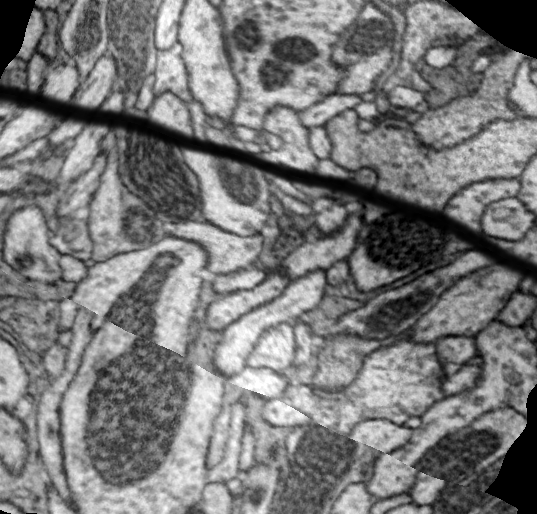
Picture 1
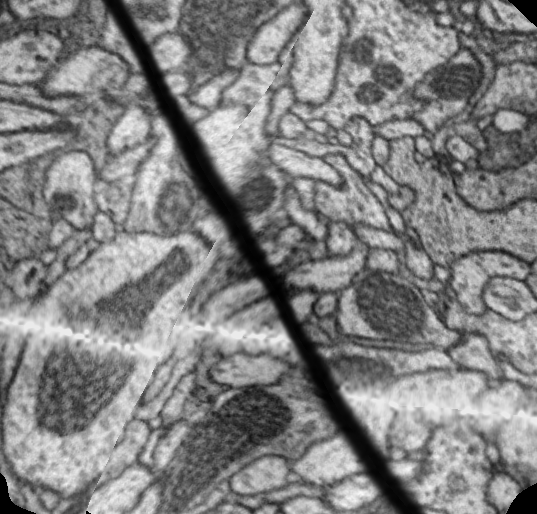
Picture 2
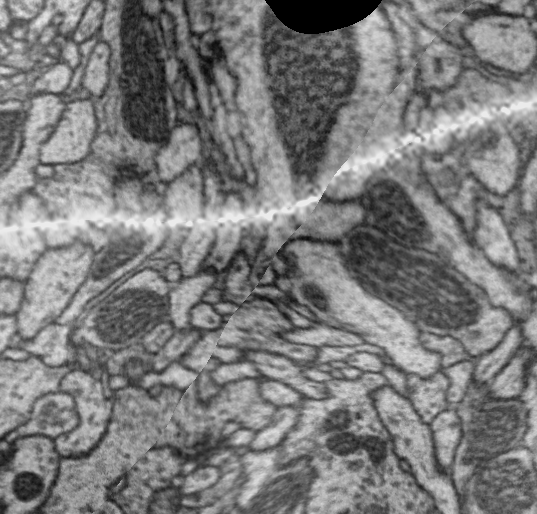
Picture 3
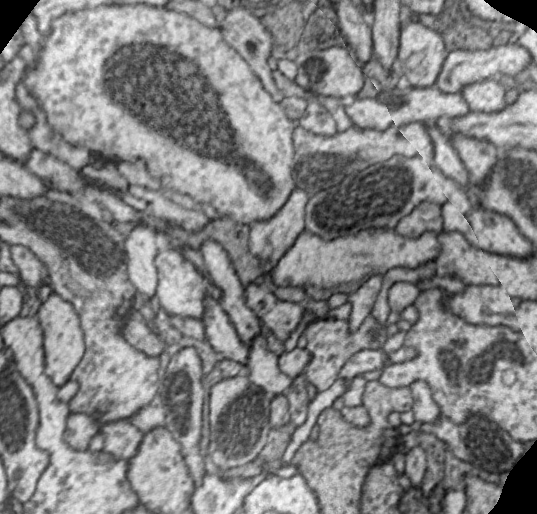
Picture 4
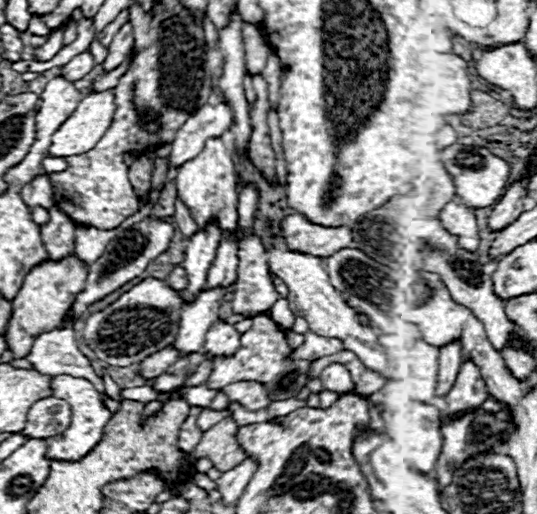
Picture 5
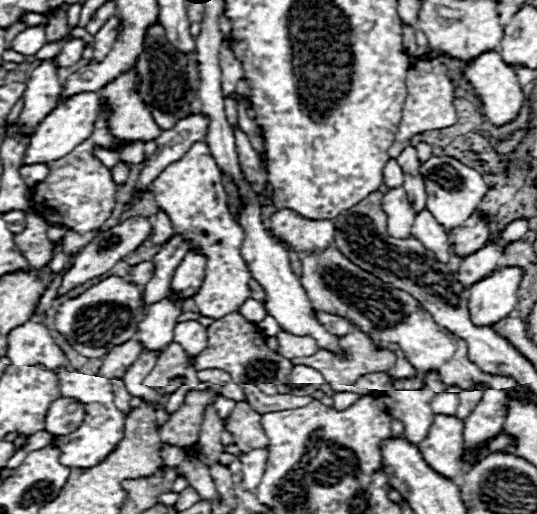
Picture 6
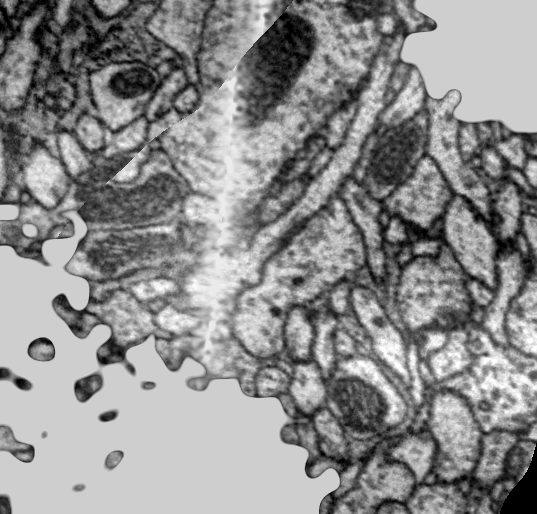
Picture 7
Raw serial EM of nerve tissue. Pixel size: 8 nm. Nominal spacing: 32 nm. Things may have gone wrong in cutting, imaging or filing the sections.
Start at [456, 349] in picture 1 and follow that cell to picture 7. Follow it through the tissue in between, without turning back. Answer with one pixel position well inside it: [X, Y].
[453, 358]

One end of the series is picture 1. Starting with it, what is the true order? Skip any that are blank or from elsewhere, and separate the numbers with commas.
1, 2, 3, 4, 5, 6, 7

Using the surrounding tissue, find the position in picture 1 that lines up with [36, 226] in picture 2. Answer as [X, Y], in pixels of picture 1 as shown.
[45, 307]

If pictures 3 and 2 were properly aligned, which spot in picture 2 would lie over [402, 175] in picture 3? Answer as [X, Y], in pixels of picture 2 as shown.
[144, 219]

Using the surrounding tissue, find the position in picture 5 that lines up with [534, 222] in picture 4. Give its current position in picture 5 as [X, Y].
[451, 466]

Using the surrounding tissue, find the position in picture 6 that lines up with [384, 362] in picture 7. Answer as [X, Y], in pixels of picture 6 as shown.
[94, 277]

